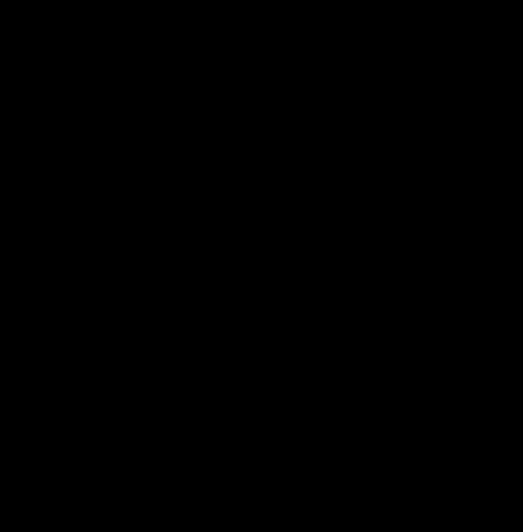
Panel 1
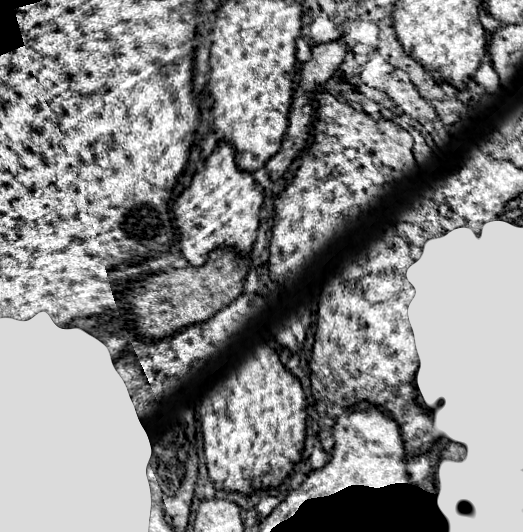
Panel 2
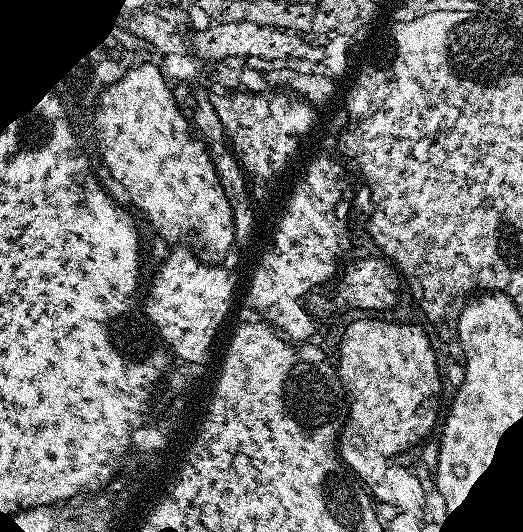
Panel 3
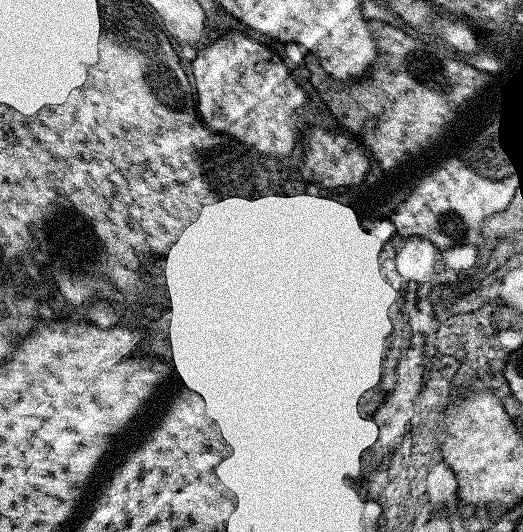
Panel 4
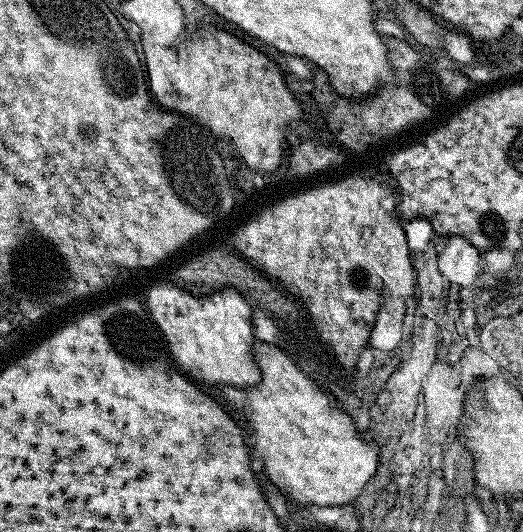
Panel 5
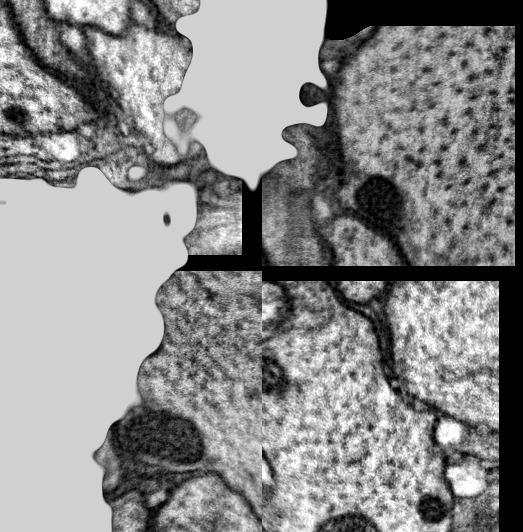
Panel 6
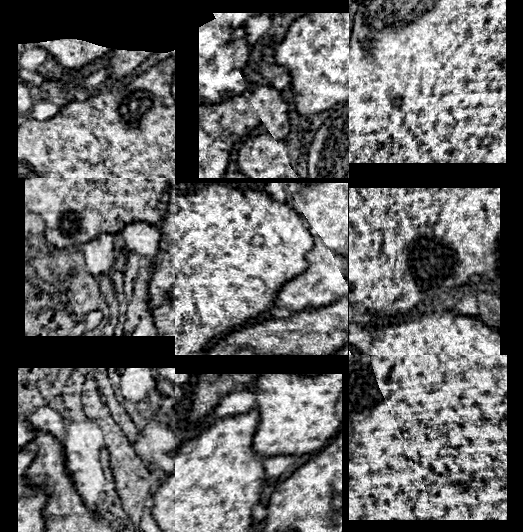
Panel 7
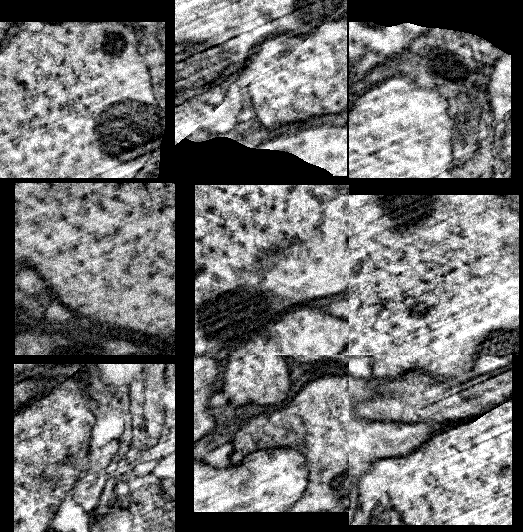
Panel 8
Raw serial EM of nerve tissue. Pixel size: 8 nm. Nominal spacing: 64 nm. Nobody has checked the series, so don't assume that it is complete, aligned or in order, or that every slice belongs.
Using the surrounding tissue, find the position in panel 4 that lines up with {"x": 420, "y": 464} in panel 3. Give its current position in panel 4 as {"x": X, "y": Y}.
{"x": 218, "y": 25}

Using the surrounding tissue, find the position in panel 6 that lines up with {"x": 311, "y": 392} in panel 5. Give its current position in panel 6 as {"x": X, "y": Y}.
{"x": 121, "y": 84}

